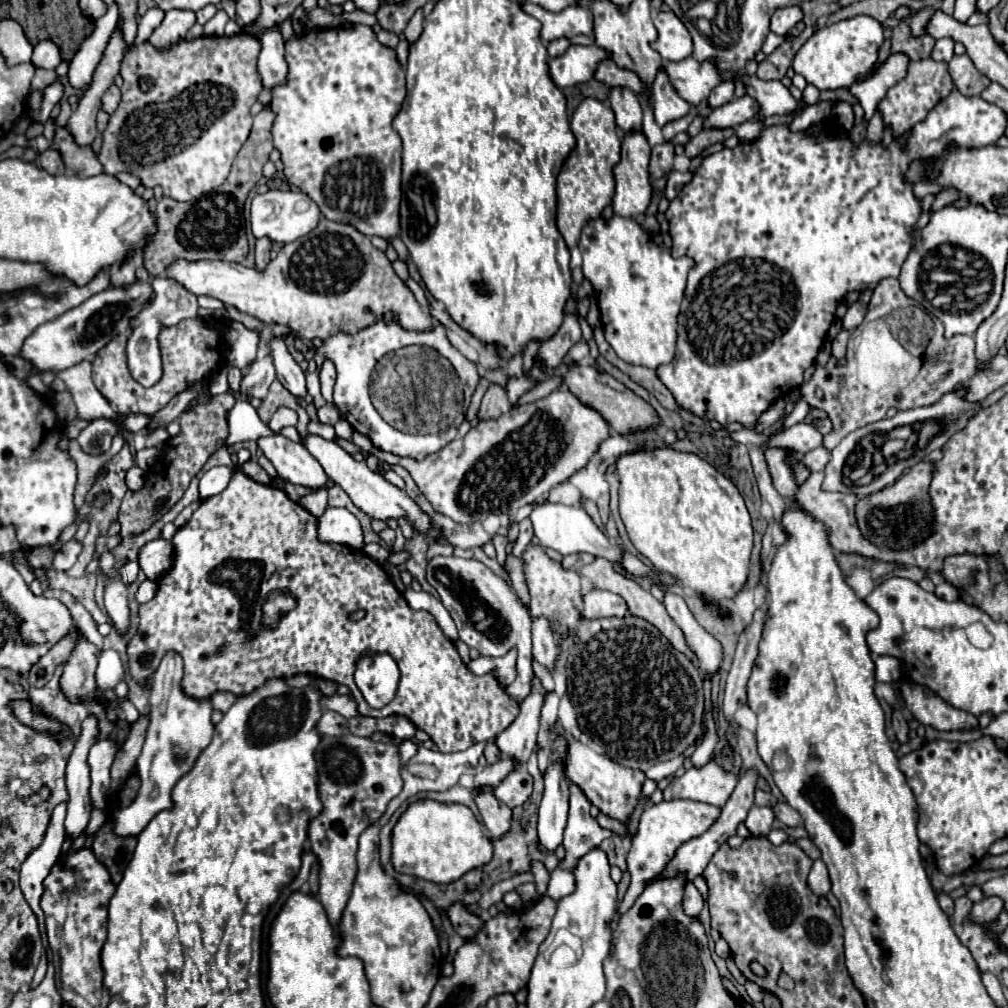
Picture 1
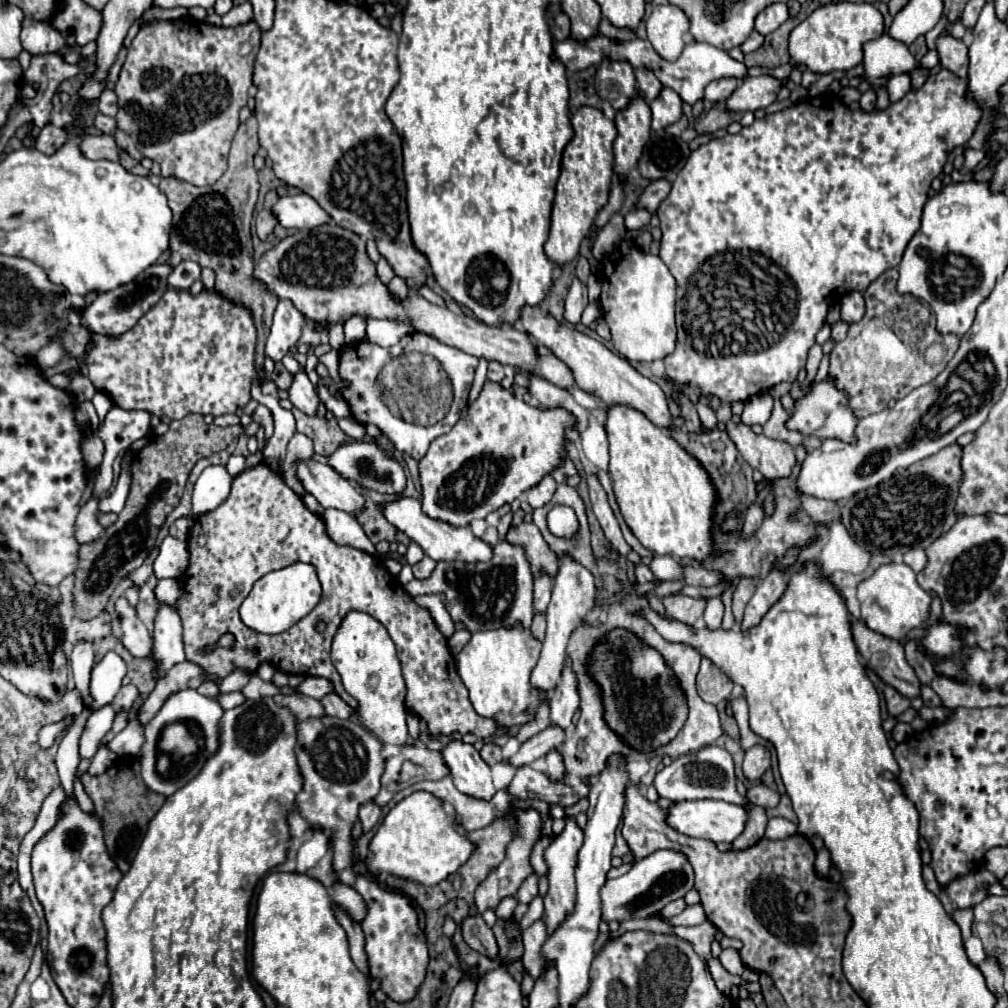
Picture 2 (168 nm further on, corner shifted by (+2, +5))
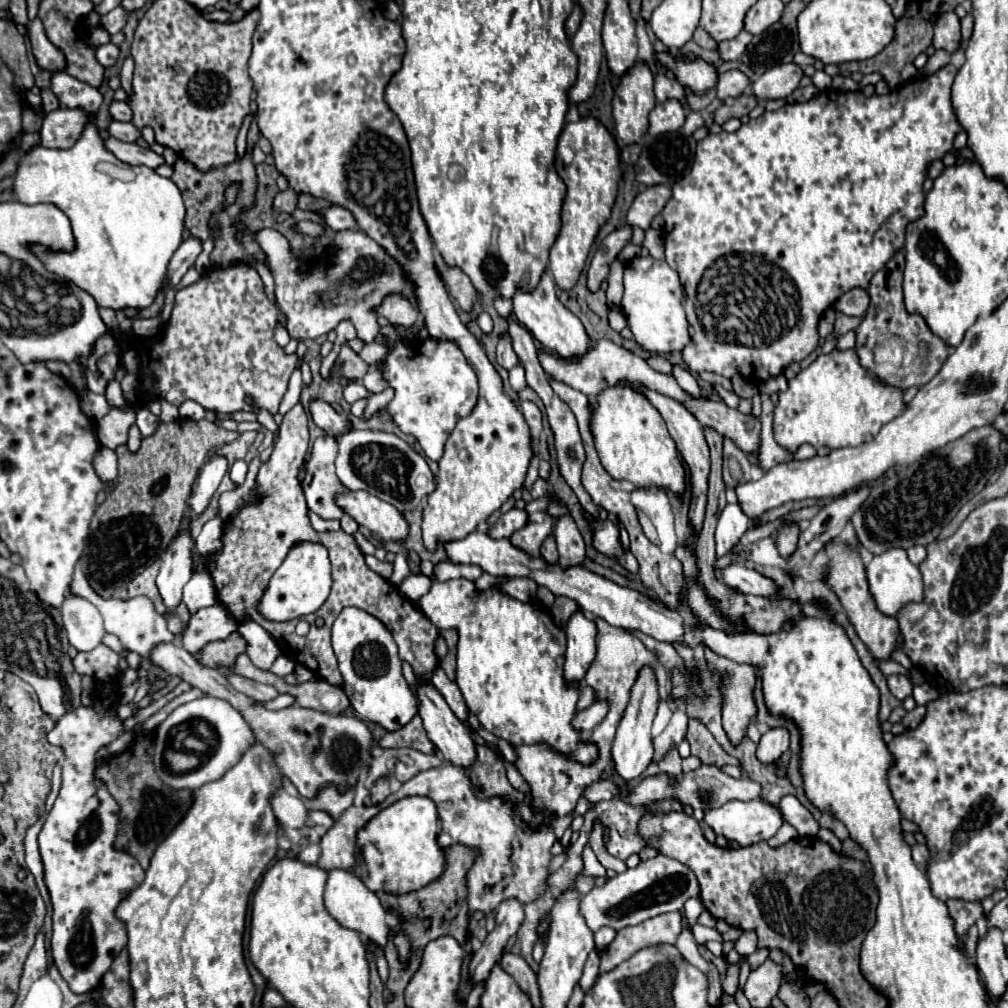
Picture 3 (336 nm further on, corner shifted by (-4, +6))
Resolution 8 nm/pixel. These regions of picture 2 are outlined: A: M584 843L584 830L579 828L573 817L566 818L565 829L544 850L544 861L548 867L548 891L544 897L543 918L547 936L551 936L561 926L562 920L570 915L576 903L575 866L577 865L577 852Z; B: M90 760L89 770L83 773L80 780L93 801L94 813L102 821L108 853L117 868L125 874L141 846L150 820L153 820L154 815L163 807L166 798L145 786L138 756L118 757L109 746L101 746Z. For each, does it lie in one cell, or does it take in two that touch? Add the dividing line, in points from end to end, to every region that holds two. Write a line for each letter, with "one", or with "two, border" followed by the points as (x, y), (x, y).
A: one
B: two, border (118, 757), (100, 774), (88, 772)

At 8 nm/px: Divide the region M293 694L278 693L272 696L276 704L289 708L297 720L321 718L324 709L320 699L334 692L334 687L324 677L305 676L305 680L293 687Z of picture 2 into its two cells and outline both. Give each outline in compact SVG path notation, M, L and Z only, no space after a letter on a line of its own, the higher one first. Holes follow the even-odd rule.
M305 676L305 680L299 683L297 687L293 687L292 690L307 697L313 697L313 699L320 700L327 693L334 692L334 687L324 677Z
M278 693L273 695L272 699L276 700L276 704L281 707L289 708L289 711L292 711L297 720L324 716L324 709L320 700L307 697L307 695L302 695L301 693Z

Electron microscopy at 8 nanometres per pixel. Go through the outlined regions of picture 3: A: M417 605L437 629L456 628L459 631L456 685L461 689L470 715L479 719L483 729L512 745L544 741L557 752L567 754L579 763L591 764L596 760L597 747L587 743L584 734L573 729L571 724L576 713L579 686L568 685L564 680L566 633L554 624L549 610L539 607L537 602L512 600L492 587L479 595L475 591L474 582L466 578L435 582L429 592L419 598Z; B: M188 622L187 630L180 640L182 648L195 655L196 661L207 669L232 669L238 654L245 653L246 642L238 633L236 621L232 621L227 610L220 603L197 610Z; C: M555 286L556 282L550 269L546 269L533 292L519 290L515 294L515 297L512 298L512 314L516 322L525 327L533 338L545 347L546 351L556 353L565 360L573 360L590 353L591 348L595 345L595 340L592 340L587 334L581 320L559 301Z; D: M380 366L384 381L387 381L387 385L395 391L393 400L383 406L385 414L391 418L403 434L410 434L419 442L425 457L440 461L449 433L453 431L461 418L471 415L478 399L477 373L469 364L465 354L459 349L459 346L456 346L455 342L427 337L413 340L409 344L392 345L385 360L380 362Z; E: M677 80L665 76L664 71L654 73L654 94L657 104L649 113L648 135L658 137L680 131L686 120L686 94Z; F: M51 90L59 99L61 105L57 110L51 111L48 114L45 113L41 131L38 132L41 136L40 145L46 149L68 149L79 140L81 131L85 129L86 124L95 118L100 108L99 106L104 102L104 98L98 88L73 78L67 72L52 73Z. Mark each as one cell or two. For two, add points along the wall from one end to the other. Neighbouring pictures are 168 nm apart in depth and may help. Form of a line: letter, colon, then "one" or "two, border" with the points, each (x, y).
A: one
B: two, border (237, 633), (234, 632), (222, 640), (209, 641), (195, 655)
C: one
D: one
E: two, border (658, 103), (668, 98), (676, 98), (684, 106)
F: two, border (60, 107), (80, 108), (93, 118)

